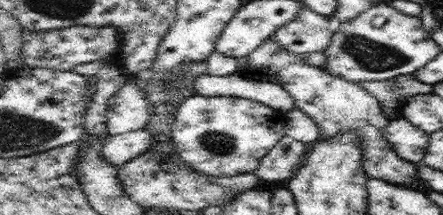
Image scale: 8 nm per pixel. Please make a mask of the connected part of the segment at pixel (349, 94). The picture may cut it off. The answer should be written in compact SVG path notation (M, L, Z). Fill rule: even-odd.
M271 37L262 47L246 58L248 69L244 74L256 81L282 84L297 101L297 107L312 116L321 127L323 137L335 136L344 130L358 130L362 136L364 165L370 178L383 179L399 186L427 192L421 179L420 164L403 158L402 154L386 135L386 128L392 120L388 117L384 104L370 90L361 87L351 79L332 75L321 66L313 66Z

